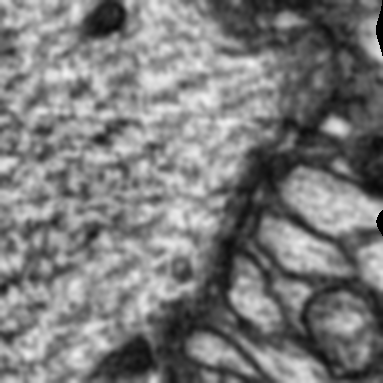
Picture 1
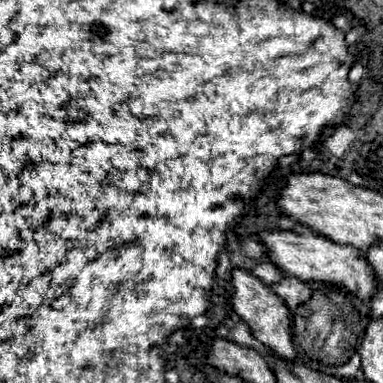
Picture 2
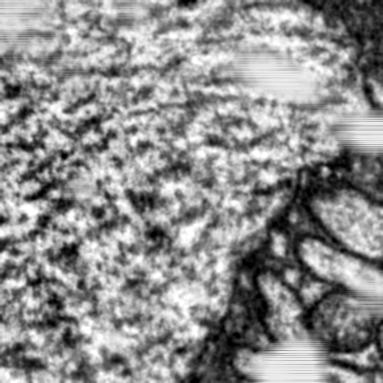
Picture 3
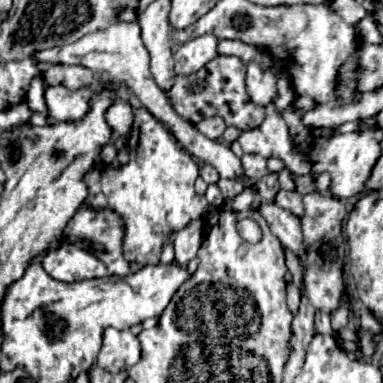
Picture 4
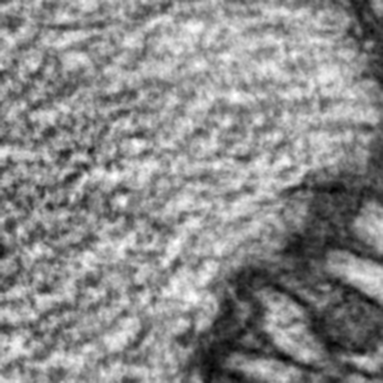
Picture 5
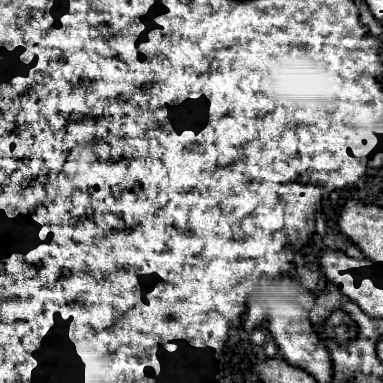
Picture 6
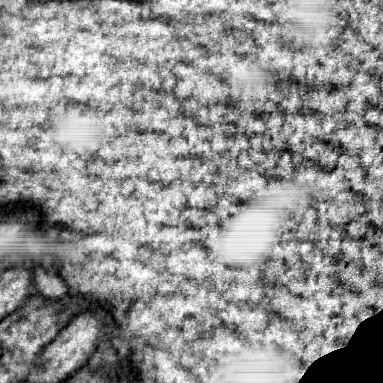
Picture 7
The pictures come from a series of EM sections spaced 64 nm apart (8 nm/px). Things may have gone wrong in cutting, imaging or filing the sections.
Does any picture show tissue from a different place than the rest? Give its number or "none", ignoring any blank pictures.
4

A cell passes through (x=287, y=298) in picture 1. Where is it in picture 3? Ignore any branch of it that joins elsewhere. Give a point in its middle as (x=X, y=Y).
(x=311, y=295)

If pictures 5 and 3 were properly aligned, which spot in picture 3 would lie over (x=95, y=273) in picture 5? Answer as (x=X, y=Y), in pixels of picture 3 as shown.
(x=102, y=278)

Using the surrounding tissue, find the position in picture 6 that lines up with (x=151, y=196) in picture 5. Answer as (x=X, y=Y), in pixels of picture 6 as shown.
(x=156, y=195)

